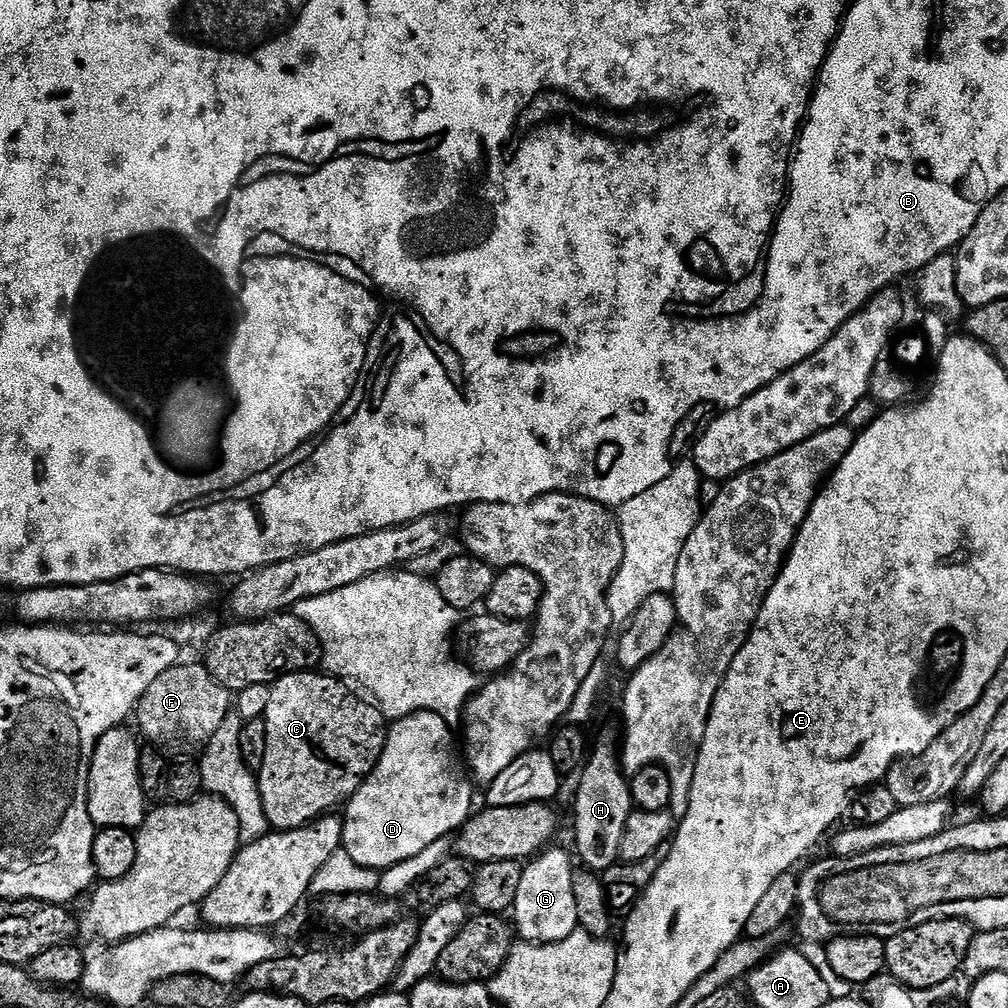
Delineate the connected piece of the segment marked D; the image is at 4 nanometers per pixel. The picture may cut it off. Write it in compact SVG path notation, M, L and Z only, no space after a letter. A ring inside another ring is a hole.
M412 712L406 718L395 721L389 727L386 746L382 750L382 758L378 758L378 762L374 766L374 770L369 774L367 782L352 795L351 800L347 801L346 807L342 812L342 819L344 821L344 843L342 848L343 851L350 854L350 858L354 858L354 862L358 862L358 866L383 870L394 867L398 862L406 862L406 858L414 858L414 854L422 854L422 850L426 850L426 846L430 846L434 842L459 833L460 829L468 821L469 816L473 815L473 781L470 779L469 769L462 759L461 749L460 752L456 749L456 740L452 737L452 728L448 724L451 723L445 717L434 714L433 712Z

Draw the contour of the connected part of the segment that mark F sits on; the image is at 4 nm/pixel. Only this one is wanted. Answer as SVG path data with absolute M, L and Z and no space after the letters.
M177 662L166 674L158 674L146 694L142 694L136 705L134 720L140 723L139 735L145 736L153 748L163 749L165 753L195 752L203 750L217 733L218 726L233 711L234 696L223 688L203 663L184 664Z

